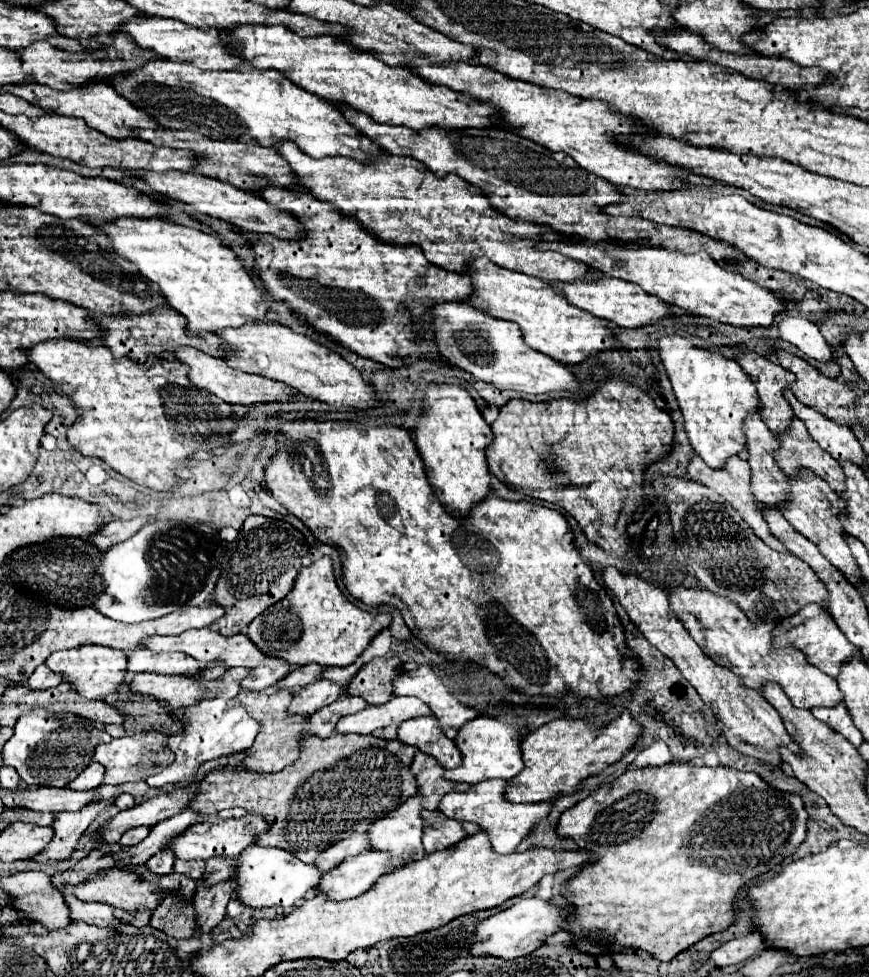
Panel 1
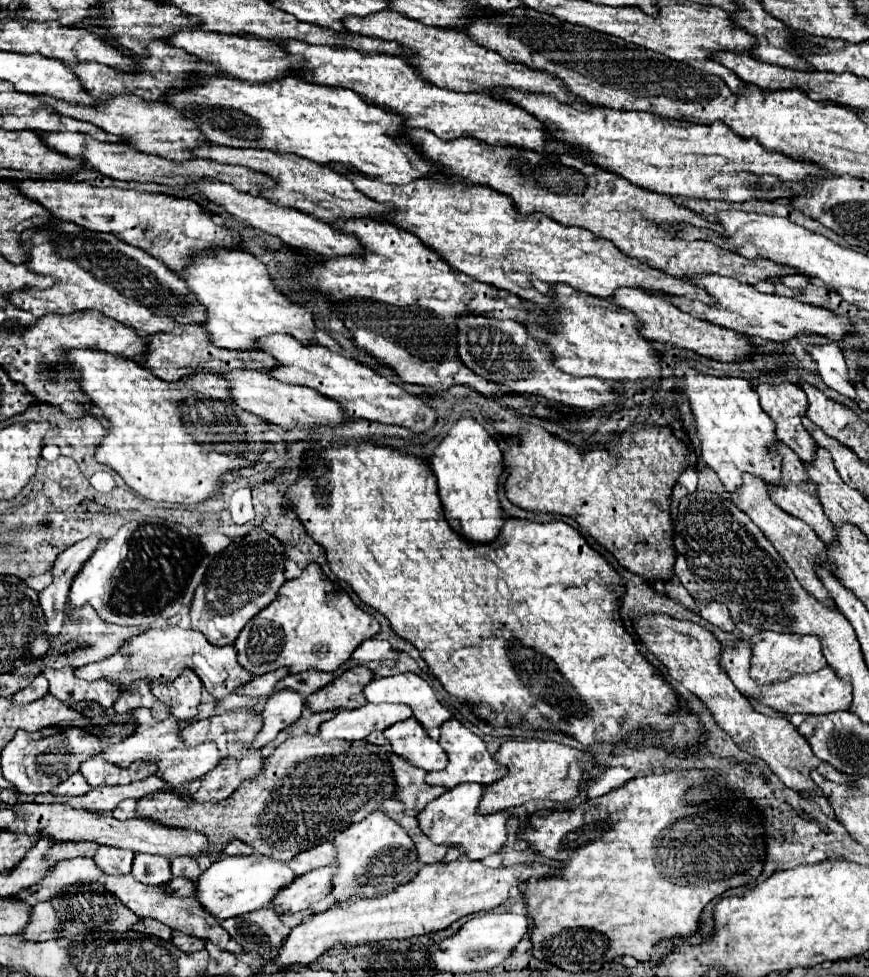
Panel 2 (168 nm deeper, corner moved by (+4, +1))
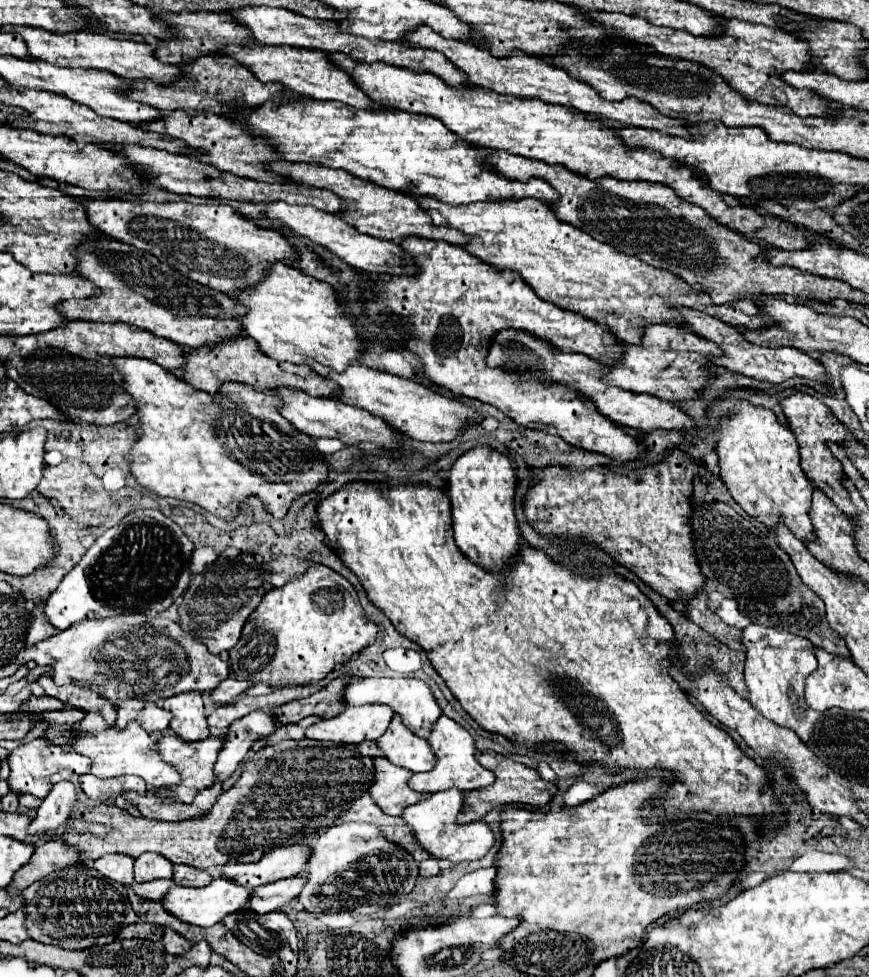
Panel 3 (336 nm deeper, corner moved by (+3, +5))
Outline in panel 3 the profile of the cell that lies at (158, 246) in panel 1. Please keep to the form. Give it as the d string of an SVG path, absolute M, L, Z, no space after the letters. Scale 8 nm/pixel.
M272 262L260 282L236 290L230 296L246 308L240 318L242 332L254 338L258 350L270 358L288 360L292 364L306 364L306 358L314 358L316 362L342 372L348 364L356 362L362 350L360 338L350 320L342 314L332 286L302 274L294 266Z

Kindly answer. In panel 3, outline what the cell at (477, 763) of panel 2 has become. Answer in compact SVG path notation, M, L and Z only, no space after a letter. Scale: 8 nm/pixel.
M440 716L438 722L432 726L432 734L428 738L434 754L438 756L436 768L430 772L422 772L422 774L414 774L408 784L418 790L418 792L440 792L440 790L450 790L450 788L458 788L458 790L476 790L482 786L488 786L496 780L496 776L480 766L480 762L476 760L476 748L474 748L474 738L468 730L464 730L460 724L456 724L452 718L448 716Z

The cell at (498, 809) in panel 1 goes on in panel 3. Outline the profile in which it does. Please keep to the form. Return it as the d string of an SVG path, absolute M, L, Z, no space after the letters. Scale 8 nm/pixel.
M446 790L436 792L428 798L424 798L420 804L412 804L404 810L402 818L412 828L416 840L426 848L432 856L444 858L450 862L466 862L466 860L480 860L484 858L490 848L494 846L494 832L484 820L470 822L470 824L458 824L456 816L464 806L464 794L462 790Z

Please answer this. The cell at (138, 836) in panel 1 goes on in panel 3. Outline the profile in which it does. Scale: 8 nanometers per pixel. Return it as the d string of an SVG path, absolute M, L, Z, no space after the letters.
M104 854L104 856L96 858L92 864L102 876L106 876L114 882L120 882L120 884L134 882L134 874L132 874L134 858L128 858L126 854Z

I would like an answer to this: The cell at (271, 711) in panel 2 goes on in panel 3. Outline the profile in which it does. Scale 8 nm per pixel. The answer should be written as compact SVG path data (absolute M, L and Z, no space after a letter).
M254 710L246 714L244 718L232 722L226 734L226 744L214 766L220 782L230 778L230 774L238 768L238 764L252 750L256 740L268 738L278 726L280 722L276 722L276 716L270 710Z

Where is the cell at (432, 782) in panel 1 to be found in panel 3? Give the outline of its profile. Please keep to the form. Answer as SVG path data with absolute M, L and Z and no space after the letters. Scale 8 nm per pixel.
M384 756L374 760L374 768L376 768L376 776L370 788L370 796L386 814L400 816L404 810L396 810L396 806L406 808L426 798L426 794L420 794L408 786L408 778L412 776L410 770L394 766Z

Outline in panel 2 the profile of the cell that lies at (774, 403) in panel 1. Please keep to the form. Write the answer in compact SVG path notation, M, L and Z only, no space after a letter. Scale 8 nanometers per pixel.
M759 384L755 386L755 390L761 396L763 410L777 424L777 438L785 446L789 446L803 462L811 464L815 448L819 446L801 424L801 418L805 416L809 406L803 388L799 388L797 384Z

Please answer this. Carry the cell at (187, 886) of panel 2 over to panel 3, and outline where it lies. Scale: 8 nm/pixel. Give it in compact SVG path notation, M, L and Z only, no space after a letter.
M152 880L146 884L136 884L136 894L148 900L164 900L170 886L174 886L174 880Z

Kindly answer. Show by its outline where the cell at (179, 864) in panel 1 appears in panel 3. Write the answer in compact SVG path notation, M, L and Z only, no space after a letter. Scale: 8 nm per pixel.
M184 864L174 866L174 882L180 884L180 886L204 886L210 880L212 880L212 876L204 870L190 868L190 866L184 866Z

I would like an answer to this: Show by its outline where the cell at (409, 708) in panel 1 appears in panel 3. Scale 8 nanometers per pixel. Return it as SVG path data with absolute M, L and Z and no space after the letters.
M380 704L350 706L334 718L320 720L306 730L306 738L330 740L340 744L360 744L364 740L378 740L392 720L394 710Z

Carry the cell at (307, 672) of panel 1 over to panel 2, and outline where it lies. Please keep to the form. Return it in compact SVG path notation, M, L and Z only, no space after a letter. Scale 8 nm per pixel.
M275 670L275 672L267 672L263 676L257 676L257 678L251 678L251 682L239 686L239 694L245 694L245 696L251 696L251 698L257 698L257 696L271 696L273 694L273 688L275 684L287 676L287 670Z

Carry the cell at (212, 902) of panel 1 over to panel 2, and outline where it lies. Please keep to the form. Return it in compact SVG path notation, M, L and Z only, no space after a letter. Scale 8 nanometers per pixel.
M173 932L173 944L181 950L181 952L197 952L197 950L203 950L205 948L205 942L199 942L199 938L187 938L185 934L179 934L179 932Z

